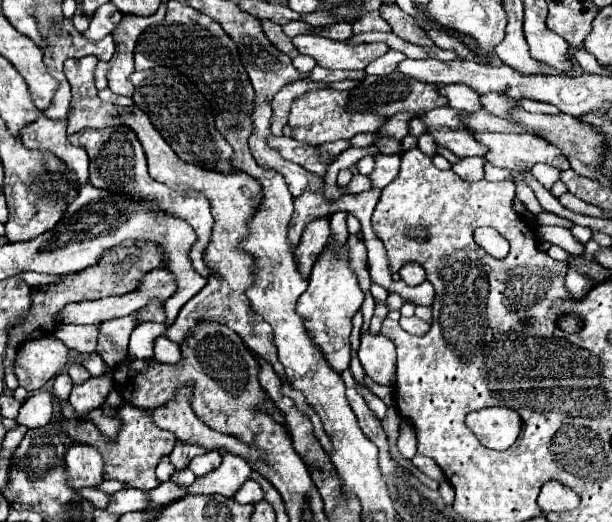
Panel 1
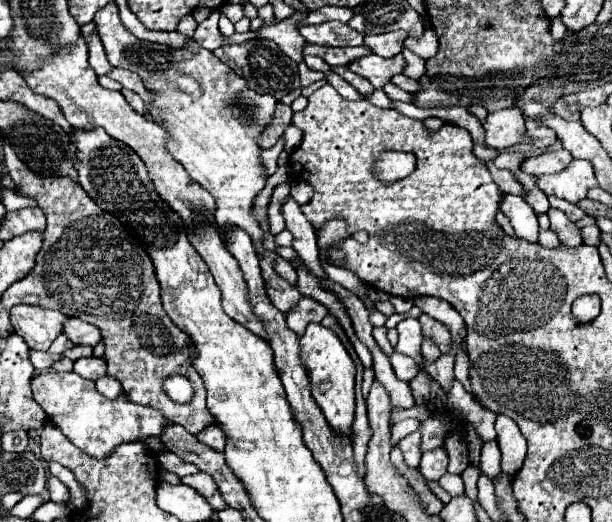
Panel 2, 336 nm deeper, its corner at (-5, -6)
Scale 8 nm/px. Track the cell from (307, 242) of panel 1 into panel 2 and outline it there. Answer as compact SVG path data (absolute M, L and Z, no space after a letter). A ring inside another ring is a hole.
M302 296L296 302L296 306L292 306L292 310L286 314L288 328L292 328L298 336L302 336L304 328L310 322L320 322L326 314L328 314L328 308L324 308L324 304L320 304L318 300L312 300L308 296Z

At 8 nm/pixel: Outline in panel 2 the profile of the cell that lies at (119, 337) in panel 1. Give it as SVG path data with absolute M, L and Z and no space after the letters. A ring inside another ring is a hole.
M72 318L72 320L66 320L64 322L64 330L62 330L74 344L80 344L80 346L96 346L102 336L100 336L100 330L80 318Z

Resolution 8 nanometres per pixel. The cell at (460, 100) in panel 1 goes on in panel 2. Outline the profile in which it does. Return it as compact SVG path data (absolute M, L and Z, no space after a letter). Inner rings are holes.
M518 108L490 112L484 120L484 130L486 146L490 148L508 148L518 142L526 142L524 118Z

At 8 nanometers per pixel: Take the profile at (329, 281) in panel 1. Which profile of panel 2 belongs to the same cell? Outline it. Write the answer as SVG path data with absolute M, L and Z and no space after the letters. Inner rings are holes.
M320 322L308 324L304 336L300 338L302 358L308 366L308 374L312 380L312 396L322 408L328 424L342 434L350 434L350 426L354 422L354 376L356 366L348 356L340 338Z

